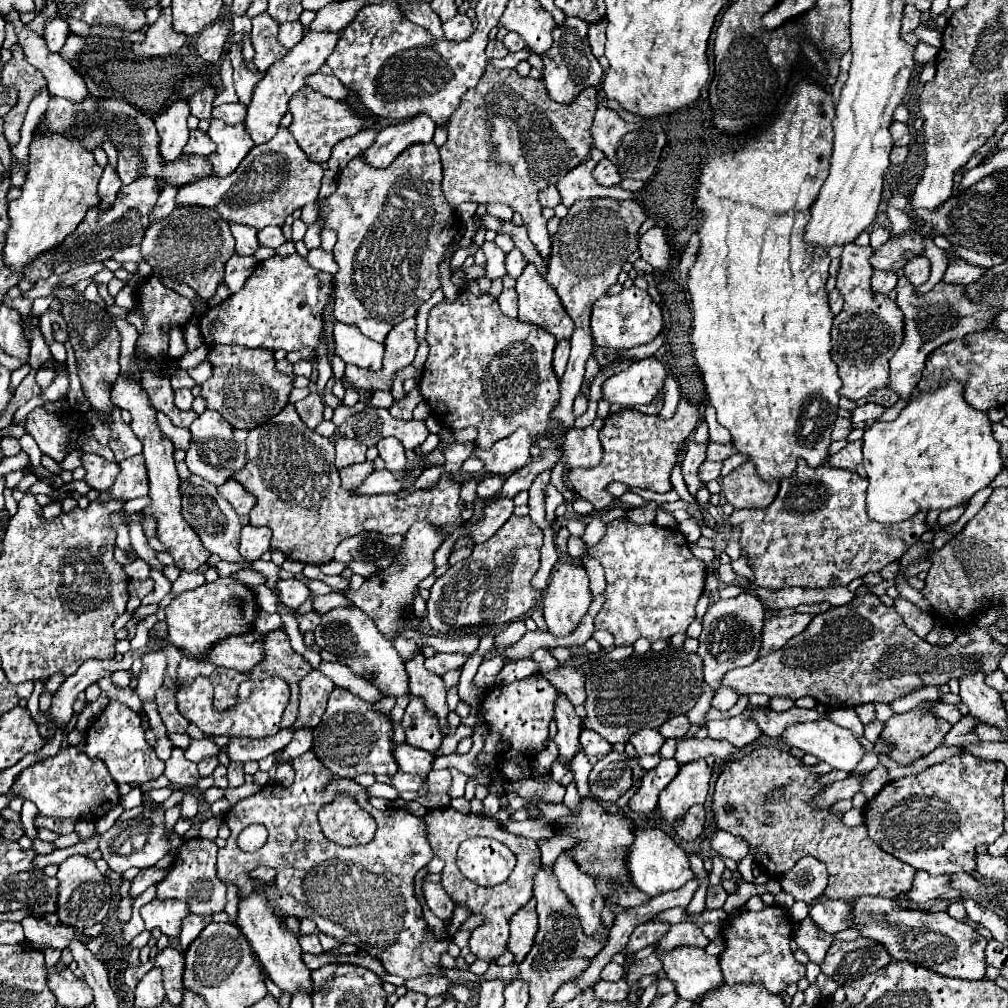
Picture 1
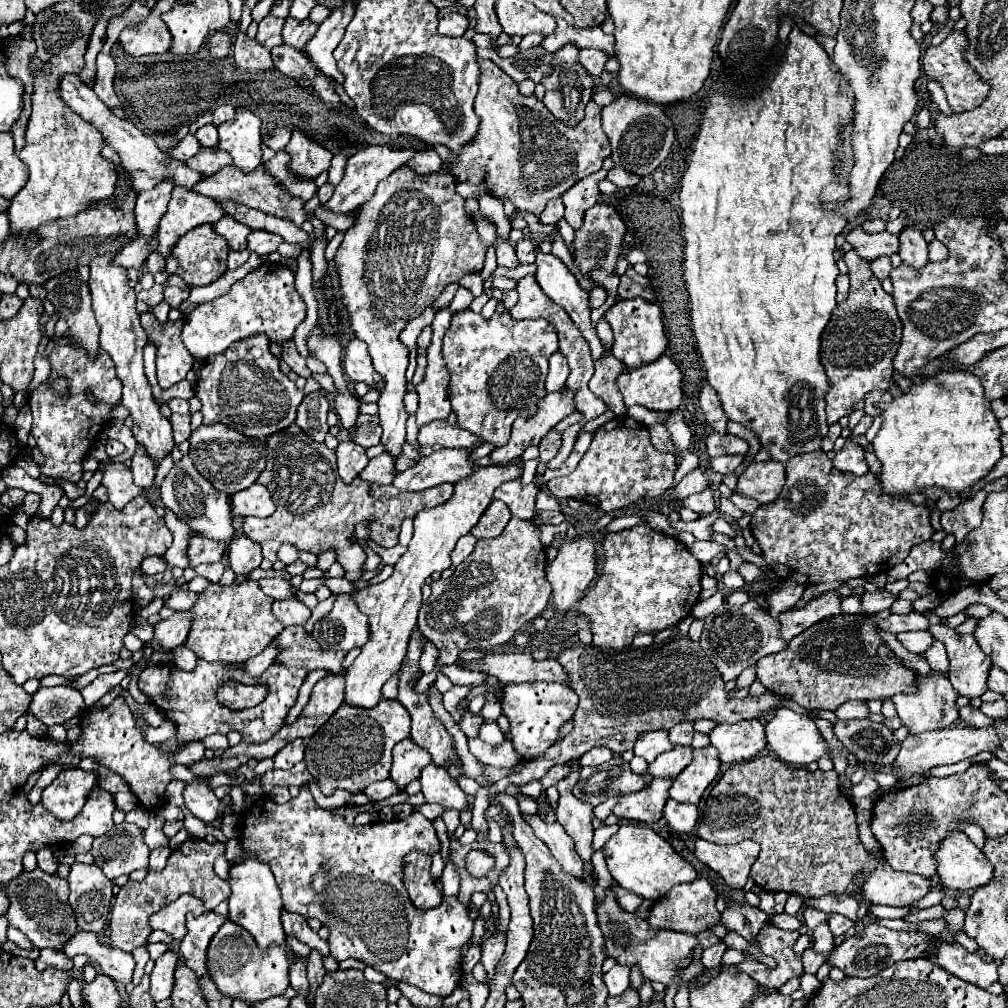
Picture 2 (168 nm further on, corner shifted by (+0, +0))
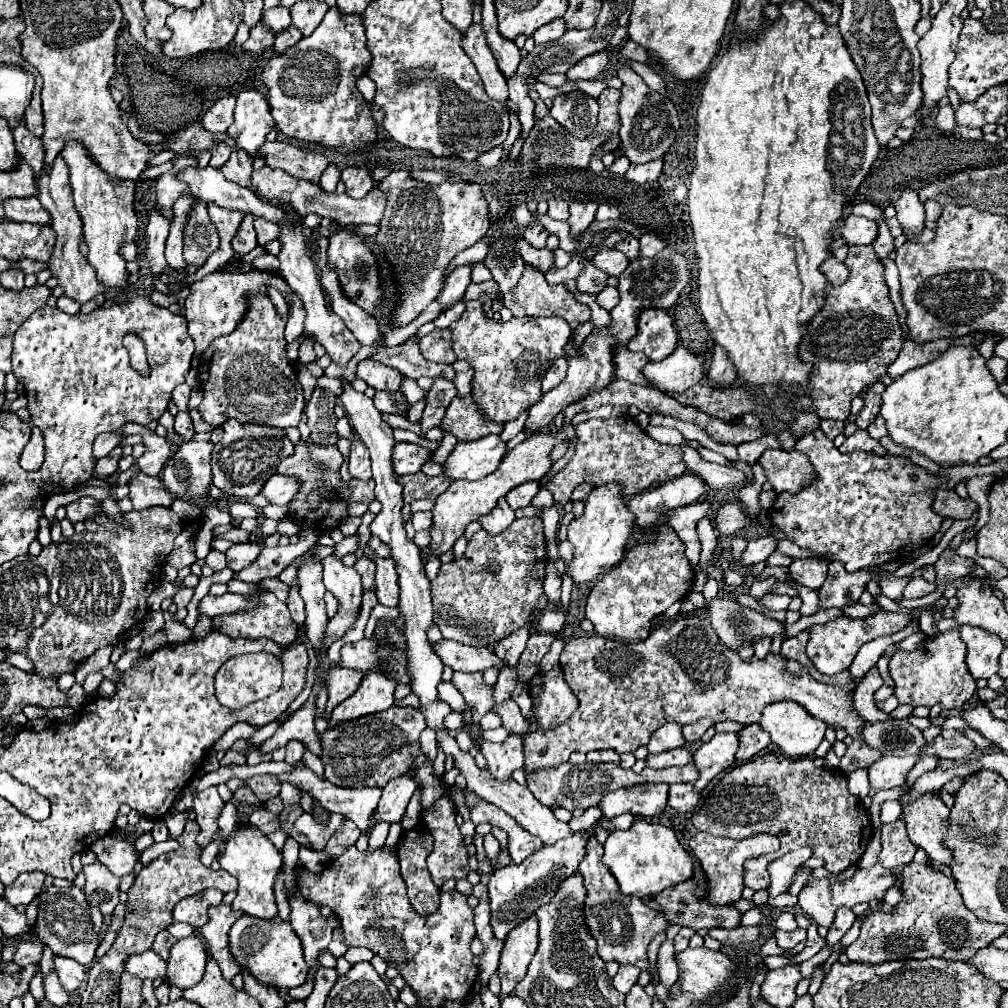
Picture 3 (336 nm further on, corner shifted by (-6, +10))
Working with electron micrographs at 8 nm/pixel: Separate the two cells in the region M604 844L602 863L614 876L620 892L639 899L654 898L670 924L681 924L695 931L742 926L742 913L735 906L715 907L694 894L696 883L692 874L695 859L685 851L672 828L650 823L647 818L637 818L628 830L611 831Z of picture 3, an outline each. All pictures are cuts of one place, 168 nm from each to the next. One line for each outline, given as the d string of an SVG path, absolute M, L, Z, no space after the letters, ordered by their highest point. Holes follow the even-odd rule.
M637 818L628 830L613 830L604 843L602 863L626 896L656 898L666 889L692 879L695 859L685 851L672 828Z
M689 879L678 887L666 889L654 898L664 910L670 924L681 924L682 927L700 931L703 928L740 928L742 913L735 906L718 906L704 903L694 891L696 883Z

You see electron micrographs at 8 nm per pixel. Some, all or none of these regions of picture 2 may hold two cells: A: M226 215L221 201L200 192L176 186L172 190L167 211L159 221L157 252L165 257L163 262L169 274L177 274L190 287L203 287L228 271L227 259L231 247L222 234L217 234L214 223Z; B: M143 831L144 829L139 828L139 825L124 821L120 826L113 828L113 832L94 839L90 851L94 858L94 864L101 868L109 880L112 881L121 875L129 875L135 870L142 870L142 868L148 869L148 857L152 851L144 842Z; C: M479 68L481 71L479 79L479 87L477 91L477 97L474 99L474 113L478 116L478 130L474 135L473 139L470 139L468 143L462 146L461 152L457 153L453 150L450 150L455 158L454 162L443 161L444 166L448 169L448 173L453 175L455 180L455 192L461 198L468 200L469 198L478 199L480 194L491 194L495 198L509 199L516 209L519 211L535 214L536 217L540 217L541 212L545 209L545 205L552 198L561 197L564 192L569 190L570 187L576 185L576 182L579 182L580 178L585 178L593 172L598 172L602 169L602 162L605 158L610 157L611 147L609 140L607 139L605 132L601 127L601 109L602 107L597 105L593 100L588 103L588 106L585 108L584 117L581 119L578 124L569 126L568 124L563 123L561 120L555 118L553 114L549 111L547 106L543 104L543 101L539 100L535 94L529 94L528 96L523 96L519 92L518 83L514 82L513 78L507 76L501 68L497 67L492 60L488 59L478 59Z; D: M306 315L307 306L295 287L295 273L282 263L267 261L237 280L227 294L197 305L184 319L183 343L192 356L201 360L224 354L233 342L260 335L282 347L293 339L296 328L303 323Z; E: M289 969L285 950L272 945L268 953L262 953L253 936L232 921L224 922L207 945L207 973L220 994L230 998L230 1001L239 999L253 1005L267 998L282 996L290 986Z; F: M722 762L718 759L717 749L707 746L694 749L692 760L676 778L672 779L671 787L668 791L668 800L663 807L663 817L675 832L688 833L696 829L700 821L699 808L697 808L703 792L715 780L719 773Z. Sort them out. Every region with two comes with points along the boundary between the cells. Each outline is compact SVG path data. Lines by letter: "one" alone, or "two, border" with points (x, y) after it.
A: two, border (213, 224), (208, 222), (201, 223), (189, 229), (175, 242), (165, 257)
B: one
C: one
D: one
E: one
F: two, border (668, 799), (672, 798), (680, 802), (689, 802), (696, 805)

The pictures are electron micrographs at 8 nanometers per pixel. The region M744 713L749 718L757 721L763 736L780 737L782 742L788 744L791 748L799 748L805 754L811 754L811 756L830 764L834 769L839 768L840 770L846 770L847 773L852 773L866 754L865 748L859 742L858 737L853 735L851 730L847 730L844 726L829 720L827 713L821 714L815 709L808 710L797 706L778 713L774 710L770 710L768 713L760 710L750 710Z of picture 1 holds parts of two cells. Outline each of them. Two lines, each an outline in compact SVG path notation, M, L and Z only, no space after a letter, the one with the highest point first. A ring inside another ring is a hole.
M794 706L790 710L776 712L774 710L765 713L760 710L750 710L744 712L749 718L756 720L760 726L763 736L778 738L790 724L802 721L816 722L818 720L828 719L828 714L817 712L815 709L804 709Z
M829 719L790 724L782 732L780 739L791 748L799 748L805 754L811 754L811 756L830 764L834 769L846 770L847 773L852 773L866 754L864 746L861 745L858 737L853 735L851 730L847 730L844 726L840 726L840 724Z

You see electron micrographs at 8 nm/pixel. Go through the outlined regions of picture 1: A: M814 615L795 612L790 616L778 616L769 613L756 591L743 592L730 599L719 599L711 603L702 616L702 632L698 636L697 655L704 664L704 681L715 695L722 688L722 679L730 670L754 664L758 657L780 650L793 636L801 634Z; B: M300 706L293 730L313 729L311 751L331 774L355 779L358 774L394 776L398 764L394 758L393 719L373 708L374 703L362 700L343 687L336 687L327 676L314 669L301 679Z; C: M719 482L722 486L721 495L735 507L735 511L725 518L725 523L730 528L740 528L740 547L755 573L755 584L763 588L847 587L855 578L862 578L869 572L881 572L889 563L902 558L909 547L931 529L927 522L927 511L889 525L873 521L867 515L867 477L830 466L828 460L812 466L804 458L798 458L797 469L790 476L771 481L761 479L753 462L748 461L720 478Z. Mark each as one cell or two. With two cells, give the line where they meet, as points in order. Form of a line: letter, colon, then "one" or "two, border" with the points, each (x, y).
A: two, border (769, 613), (761, 627), (761, 639), (757, 651), (758, 656)
B: two, border (336, 687), (330, 693), (320, 720), (313, 729)
C: two, border (780, 479), (777, 493), (768, 505), (764, 507), (735, 509)

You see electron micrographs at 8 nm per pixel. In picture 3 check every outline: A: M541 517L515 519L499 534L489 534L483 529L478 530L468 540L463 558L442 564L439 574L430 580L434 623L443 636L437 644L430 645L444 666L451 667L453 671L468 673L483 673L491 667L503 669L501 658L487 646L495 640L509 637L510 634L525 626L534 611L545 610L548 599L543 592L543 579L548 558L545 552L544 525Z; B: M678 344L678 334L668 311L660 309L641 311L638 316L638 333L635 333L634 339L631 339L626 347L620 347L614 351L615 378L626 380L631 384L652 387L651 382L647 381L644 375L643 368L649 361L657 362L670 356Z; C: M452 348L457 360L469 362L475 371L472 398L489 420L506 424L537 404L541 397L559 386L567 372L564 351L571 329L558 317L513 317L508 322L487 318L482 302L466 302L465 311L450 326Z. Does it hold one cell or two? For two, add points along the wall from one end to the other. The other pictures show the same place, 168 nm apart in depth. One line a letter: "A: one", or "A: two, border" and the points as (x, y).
A: two, border (443, 639), (450, 639), (472, 646), (486, 647)
B: two, border (625, 347), (634, 352), (641, 352), (649, 360)
C: two, border (565, 357), (557, 358), (542, 376), (540, 391), (543, 394)

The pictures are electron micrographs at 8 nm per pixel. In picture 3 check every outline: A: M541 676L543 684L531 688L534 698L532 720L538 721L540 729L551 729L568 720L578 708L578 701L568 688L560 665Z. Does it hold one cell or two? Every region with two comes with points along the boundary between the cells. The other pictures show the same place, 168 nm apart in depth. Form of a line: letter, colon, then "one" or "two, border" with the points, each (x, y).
A: one

